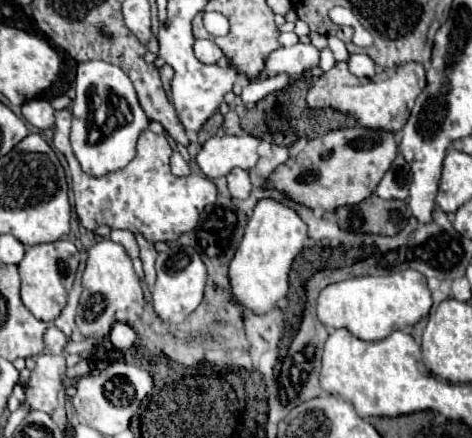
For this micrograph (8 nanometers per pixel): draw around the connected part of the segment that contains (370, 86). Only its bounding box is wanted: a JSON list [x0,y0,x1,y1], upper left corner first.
[306,62,426,132]

